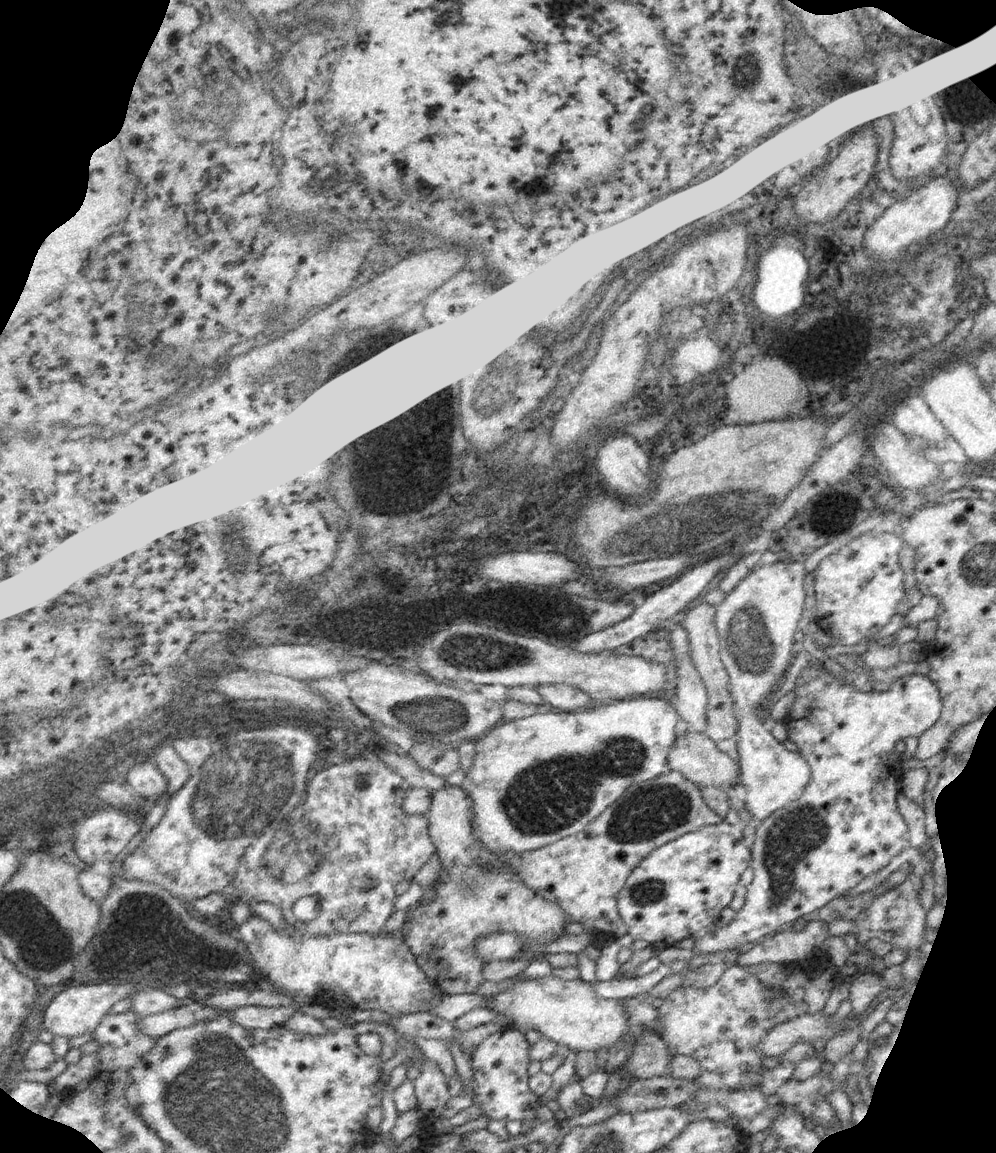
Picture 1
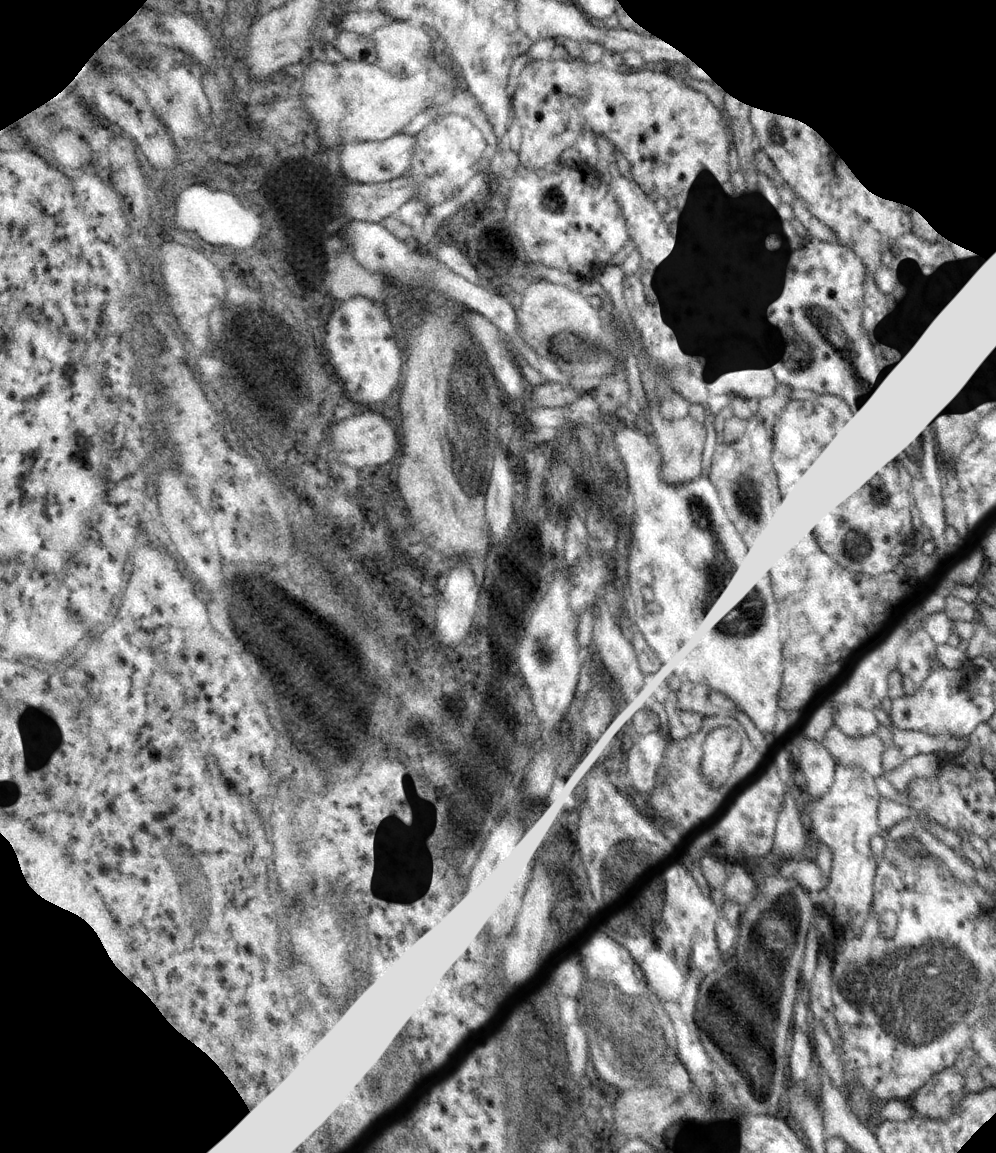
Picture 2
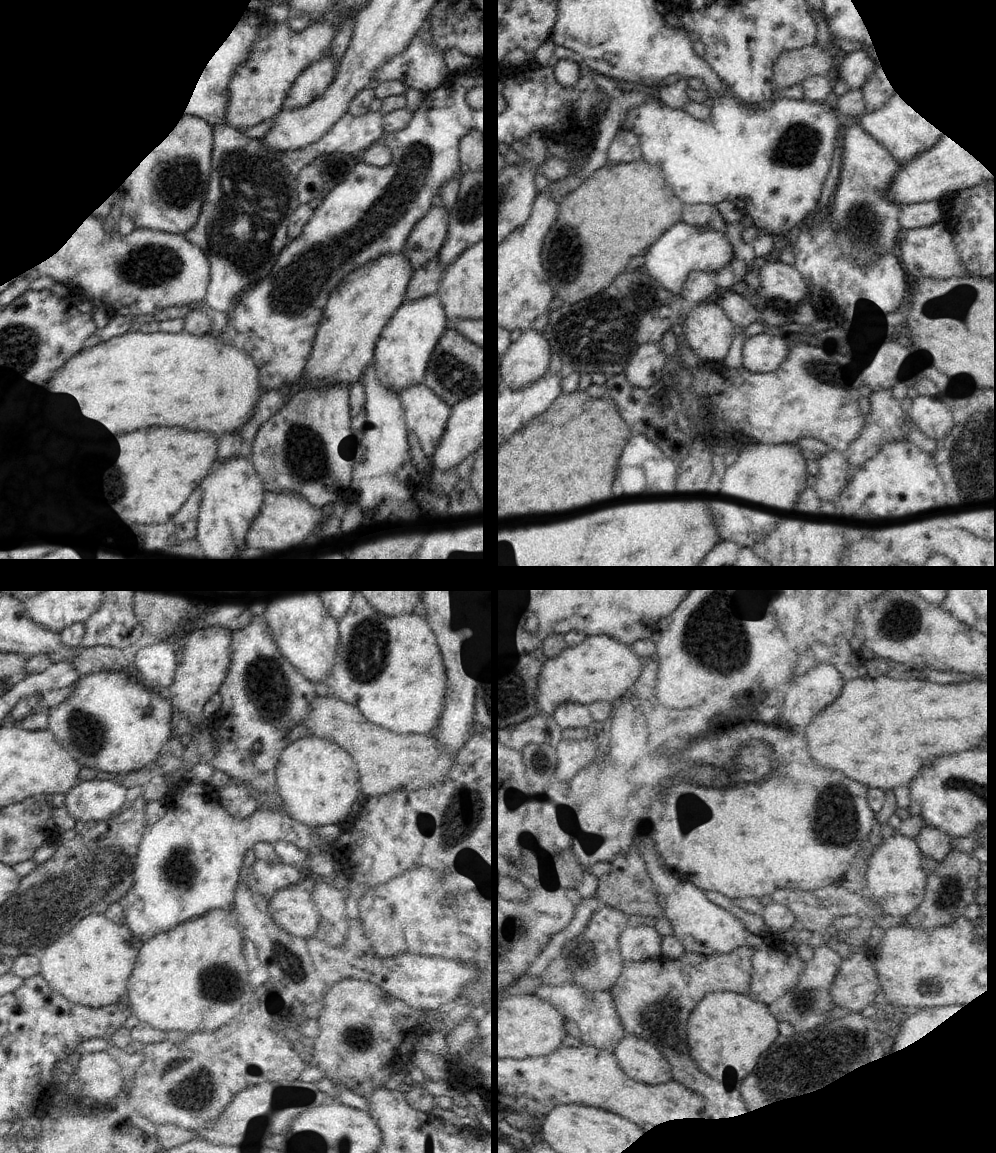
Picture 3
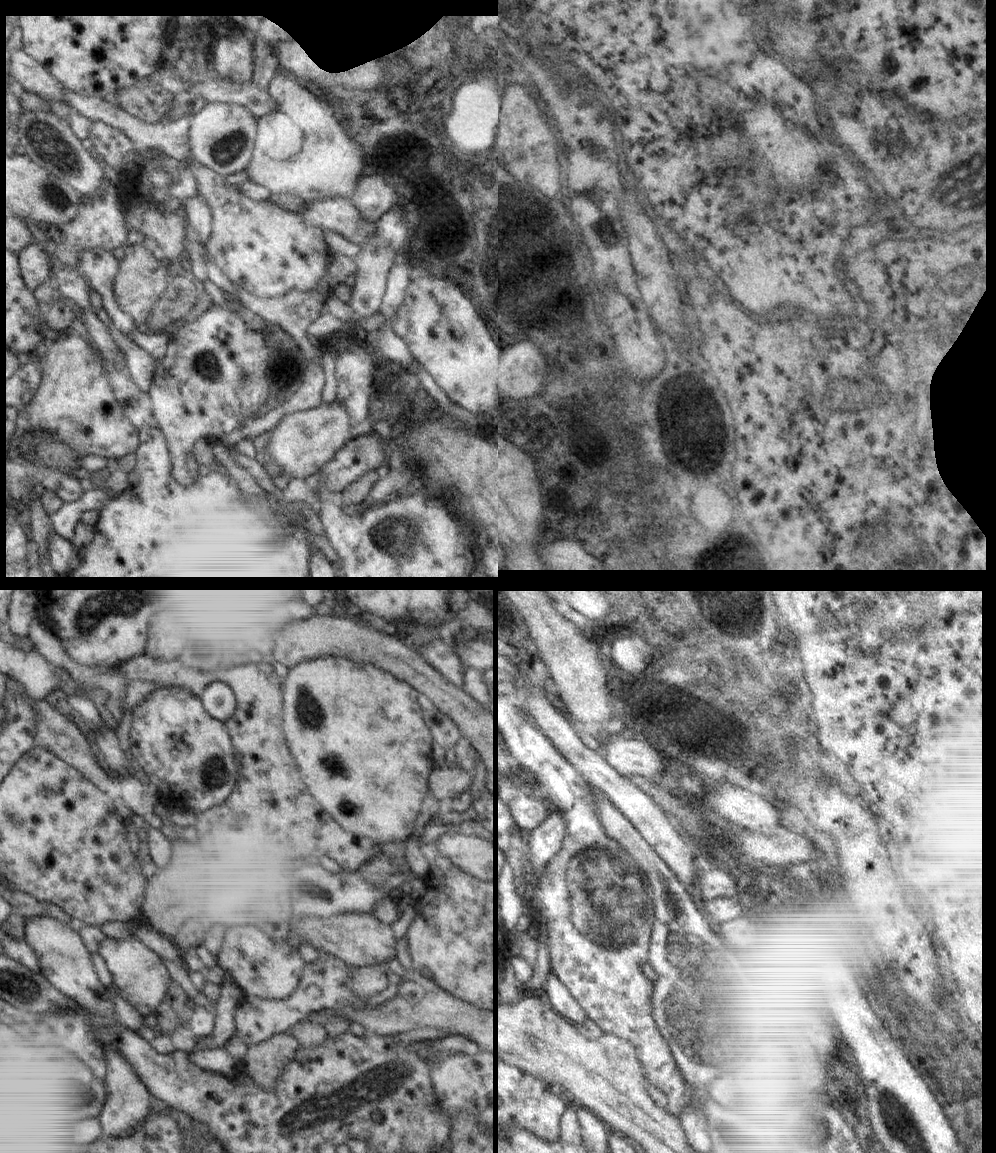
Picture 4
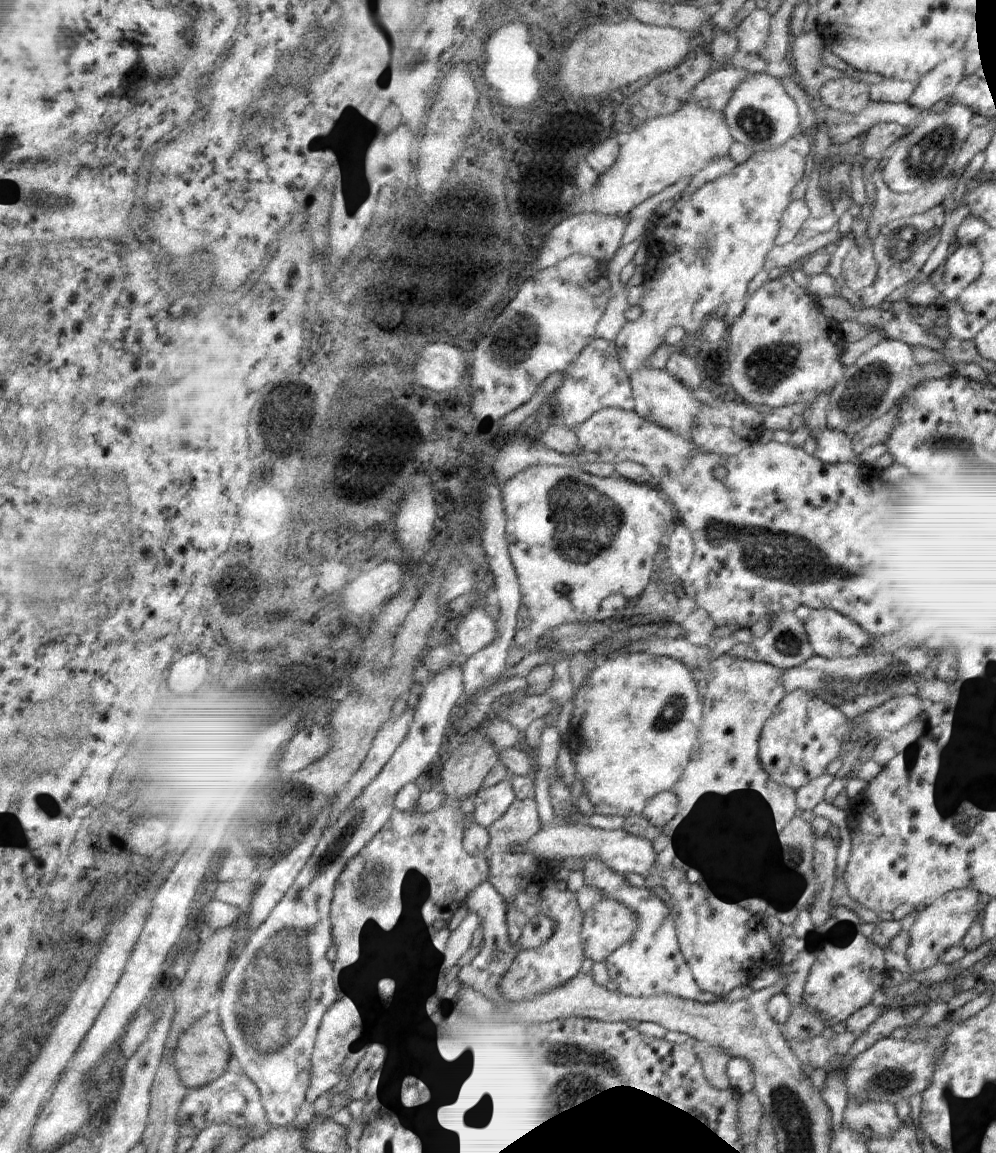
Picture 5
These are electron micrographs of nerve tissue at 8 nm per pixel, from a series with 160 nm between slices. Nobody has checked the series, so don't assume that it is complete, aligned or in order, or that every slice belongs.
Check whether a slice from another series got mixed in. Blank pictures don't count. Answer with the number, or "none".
3

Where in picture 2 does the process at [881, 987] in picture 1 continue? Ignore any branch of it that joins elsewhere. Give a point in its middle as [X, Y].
[940, 255]

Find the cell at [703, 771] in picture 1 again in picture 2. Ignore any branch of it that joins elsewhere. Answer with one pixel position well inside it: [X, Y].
[682, 444]

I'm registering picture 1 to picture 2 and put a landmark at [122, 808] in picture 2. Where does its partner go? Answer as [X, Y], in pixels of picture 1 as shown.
[166, 273]

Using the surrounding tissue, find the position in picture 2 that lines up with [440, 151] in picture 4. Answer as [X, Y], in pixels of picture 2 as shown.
[230, 208]

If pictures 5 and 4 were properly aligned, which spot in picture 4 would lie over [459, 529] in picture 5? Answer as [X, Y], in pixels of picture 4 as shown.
[525, 522]

